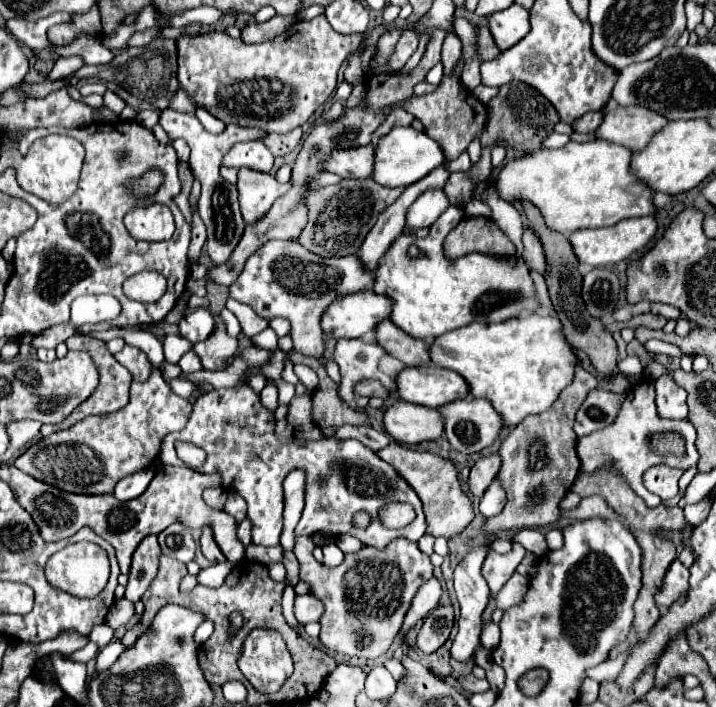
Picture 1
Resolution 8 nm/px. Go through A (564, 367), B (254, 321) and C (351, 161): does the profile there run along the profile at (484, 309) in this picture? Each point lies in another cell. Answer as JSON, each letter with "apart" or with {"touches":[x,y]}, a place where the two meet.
{"A":{"touches":[484,322]},"B":"apart","C":"apart"}

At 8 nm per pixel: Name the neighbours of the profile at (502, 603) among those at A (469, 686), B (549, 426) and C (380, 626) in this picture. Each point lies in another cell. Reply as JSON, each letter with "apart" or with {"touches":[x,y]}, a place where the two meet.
{"A":"apart","B":"apart","C":"apart"}

